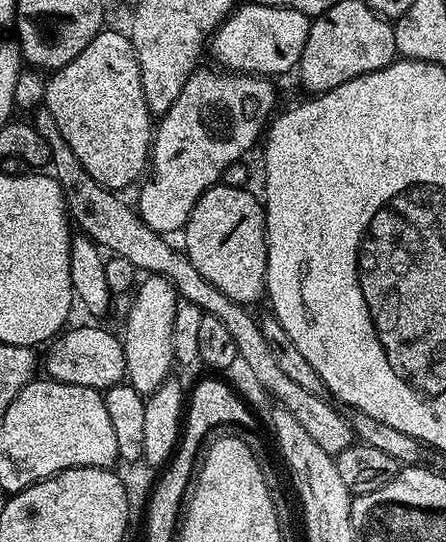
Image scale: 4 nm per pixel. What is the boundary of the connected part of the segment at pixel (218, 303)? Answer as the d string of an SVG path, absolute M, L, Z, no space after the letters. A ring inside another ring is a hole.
M42 105L35 110L32 115L32 124L38 131L38 135L41 135L50 147L50 169L53 177L63 189L64 204L75 226L77 223L81 228L79 230L103 250L115 256L130 259L130 263L134 263L138 271L167 278L173 283L177 294L183 300L204 309L209 316L221 319L234 338L236 353L241 364L246 365L253 379L277 400L276 403L281 408L290 411L294 419L305 428L306 435L309 435L318 447L332 456L351 448L356 438L349 420L344 415L341 416L325 400L327 398L310 393L282 372L276 358L272 355L272 349L260 329L257 318L254 319L245 306L234 303L204 279L198 269L190 263L187 254L170 247L166 242L169 240L145 224L133 206L128 207L118 198L121 196L94 180L86 171L86 167L78 162L78 157L66 143L66 139L62 138L58 123L55 122L54 115L50 114L48 108Z

